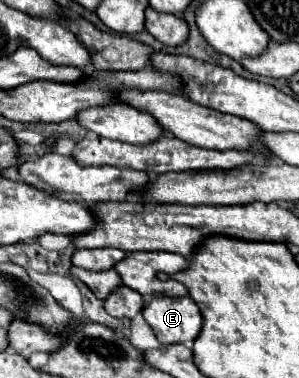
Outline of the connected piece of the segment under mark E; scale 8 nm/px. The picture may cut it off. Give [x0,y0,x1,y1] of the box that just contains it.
[143,298,203,344]

